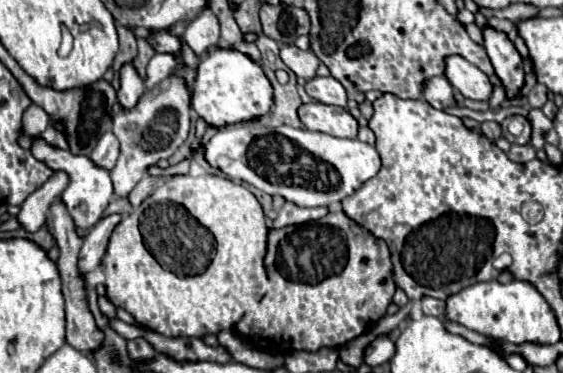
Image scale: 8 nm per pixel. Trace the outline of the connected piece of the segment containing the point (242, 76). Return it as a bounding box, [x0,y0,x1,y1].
[191,47,273,127]

